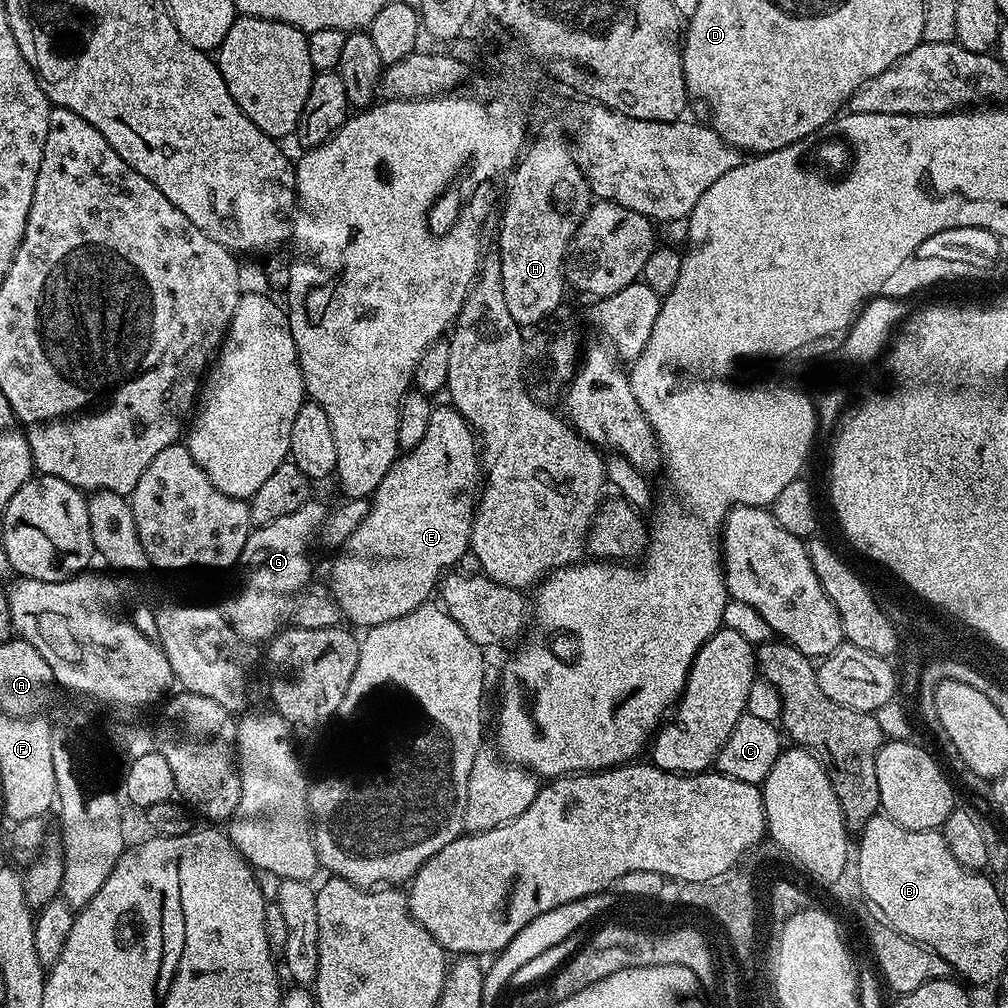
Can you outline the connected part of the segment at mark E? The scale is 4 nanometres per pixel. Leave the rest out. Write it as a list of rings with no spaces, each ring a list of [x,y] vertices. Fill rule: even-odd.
[[[443,403],[433,407],[430,426],[426,426],[422,442],[397,455],[390,470],[386,470],[386,478],[382,478],[370,497],[365,520],[335,553],[330,591],[340,608],[341,617],[349,620],[349,625],[357,624],[360,630],[402,618],[402,614],[410,614],[410,610],[429,603],[431,596],[428,595],[437,591],[445,573],[455,569],[470,550],[472,523],[482,488],[480,446],[466,418],[462,418],[451,403]]]

